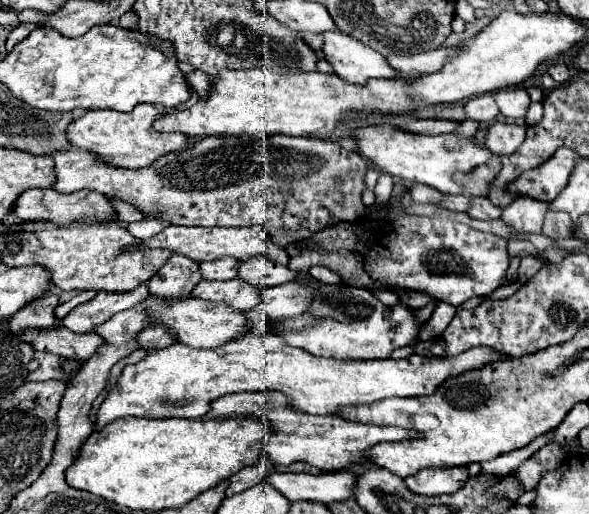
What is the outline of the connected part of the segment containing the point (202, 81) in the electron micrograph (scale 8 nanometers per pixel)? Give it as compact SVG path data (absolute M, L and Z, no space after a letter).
M193 71L193 73L187 75L187 79L189 79L189 83L193 85L193 89L197 91L199 99L207 97L207 93L209 93L209 79L211 79L211 77L207 77L203 71Z

